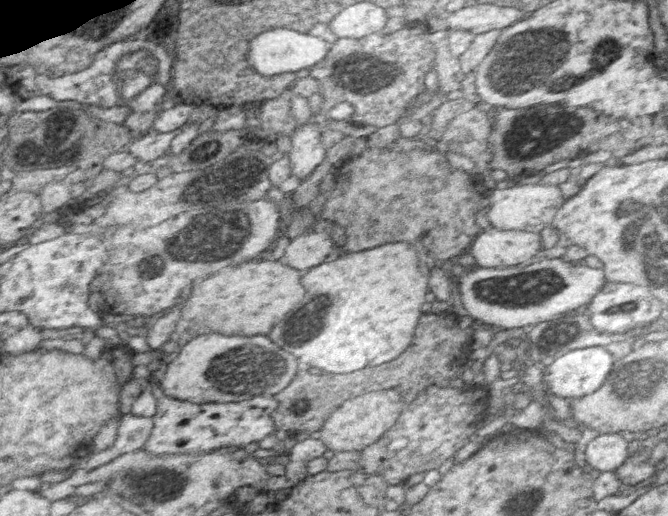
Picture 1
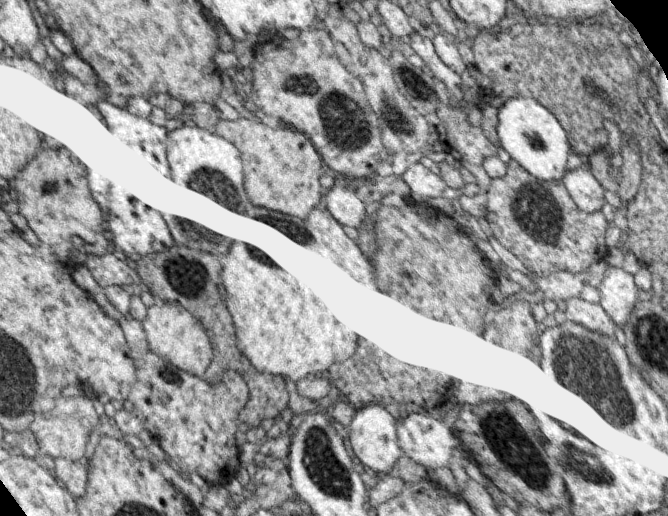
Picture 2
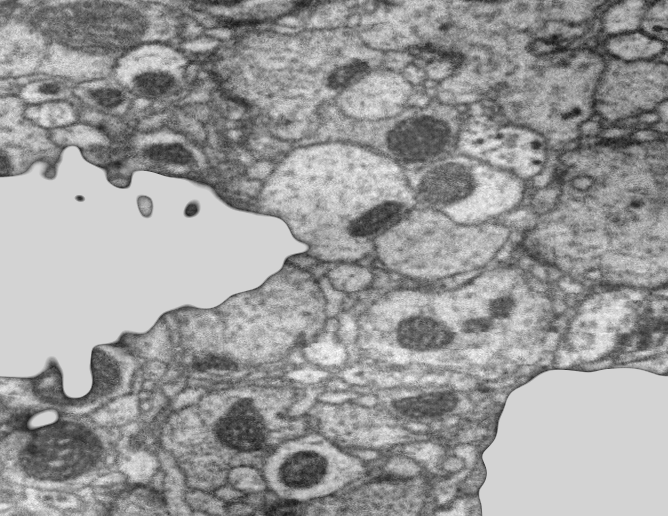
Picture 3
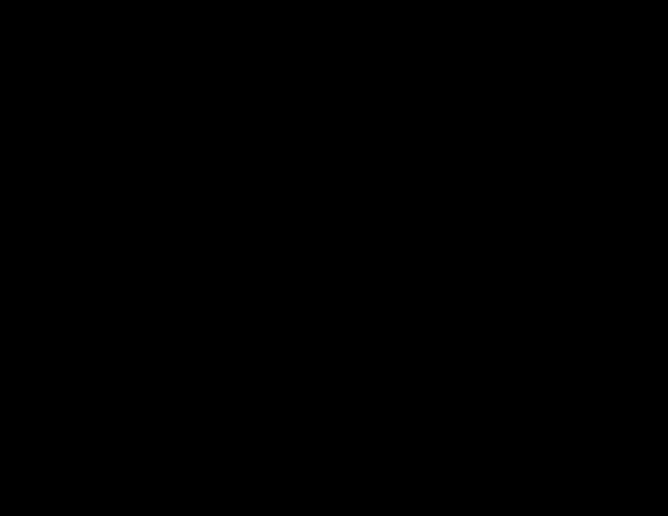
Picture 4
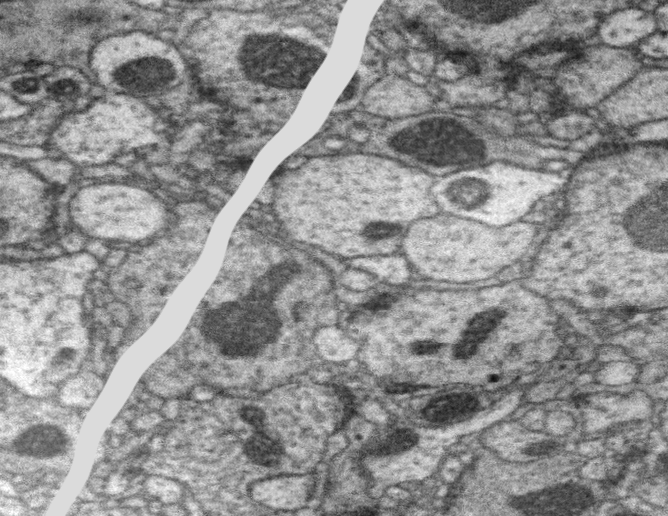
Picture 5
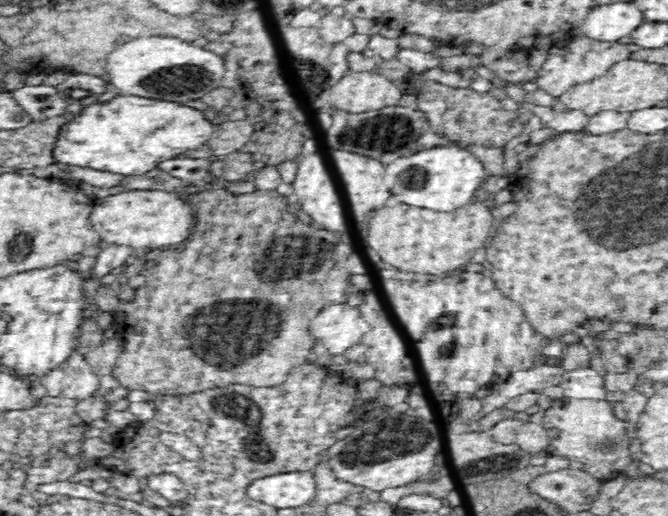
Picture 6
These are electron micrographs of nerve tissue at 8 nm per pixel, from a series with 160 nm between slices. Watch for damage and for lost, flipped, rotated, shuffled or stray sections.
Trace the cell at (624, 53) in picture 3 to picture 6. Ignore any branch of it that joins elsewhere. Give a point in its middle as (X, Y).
(650, 35)

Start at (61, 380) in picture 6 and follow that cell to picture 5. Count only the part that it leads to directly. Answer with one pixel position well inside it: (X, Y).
(83, 390)

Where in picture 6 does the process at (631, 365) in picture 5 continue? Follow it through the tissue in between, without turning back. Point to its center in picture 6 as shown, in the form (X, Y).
(581, 383)

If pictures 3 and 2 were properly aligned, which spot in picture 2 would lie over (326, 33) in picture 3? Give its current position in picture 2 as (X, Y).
(148, 416)

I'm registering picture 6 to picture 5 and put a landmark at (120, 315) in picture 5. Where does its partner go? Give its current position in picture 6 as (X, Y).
(136, 322)

